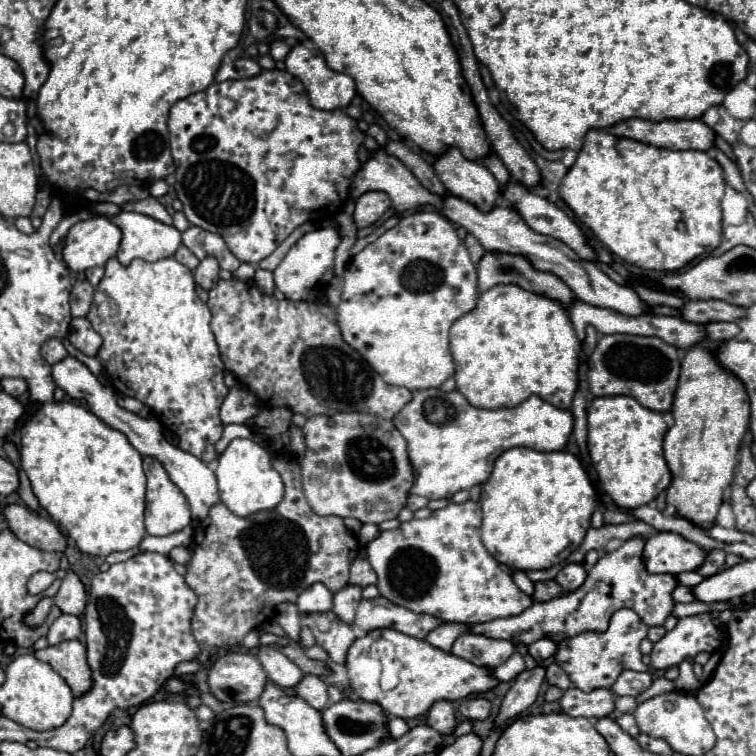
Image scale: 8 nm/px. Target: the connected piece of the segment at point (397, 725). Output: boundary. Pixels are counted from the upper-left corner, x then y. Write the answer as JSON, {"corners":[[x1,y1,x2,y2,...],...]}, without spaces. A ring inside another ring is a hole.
{"corners":[[389,717,389,731,391,731,391,737,397,739,397,737,403,737,409,731,409,725,405,723,405,719]]}

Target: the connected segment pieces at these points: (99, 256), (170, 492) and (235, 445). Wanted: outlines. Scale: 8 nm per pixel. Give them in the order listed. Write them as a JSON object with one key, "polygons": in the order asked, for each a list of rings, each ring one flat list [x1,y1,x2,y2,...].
{"polygons":[[[105,217,75,223,63,239,63,259,75,273,105,265,115,257,121,241,121,231]],[[153,457,143,459,147,475,147,509,145,527,149,535,169,535,191,523,185,495,169,481,163,465]],[[233,439,221,453,215,475,219,481,221,503,225,503,225,507,239,517,247,517,263,509,275,509,285,491,279,473,271,465,269,453,253,439]]]}

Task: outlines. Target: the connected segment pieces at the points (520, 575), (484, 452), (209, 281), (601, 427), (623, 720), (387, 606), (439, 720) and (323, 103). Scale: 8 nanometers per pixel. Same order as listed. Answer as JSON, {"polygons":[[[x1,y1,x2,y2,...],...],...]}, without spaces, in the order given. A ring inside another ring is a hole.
{"polygons":[[[513,571,513,581,517,583,517,587,523,593,527,593,529,597,533,597,533,583,531,583,531,579,523,571]],[[421,389,413,393,411,403,407,403,395,417,395,427,407,439,409,459,415,469,415,483,411,493,423,495,427,499,453,497,461,489,471,489,489,479,495,459,511,447,529,447,535,451,561,451,567,447,573,435,573,415,569,409,557,409,541,397,533,395,513,409,479,409,469,405,469,401,459,393,443,393,439,389]],[[205,257,195,269,195,283,199,283,205,291,209,291,219,281,219,263,215,257]],[[627,395,595,397,589,405,587,421,587,449,599,475,599,483,621,509,637,509,647,505,669,487,671,473,663,457,667,425,661,413,645,409,637,399]],[[621,713,621,715,613,715,613,719,615,719,615,723,625,731,625,733,629,733,631,737,637,737,641,731,639,731,639,727,637,727,637,723,635,723,635,717,631,715,631,713]],[[379,595,375,599,361,599,355,613,355,625,363,631,391,627,405,635,425,639,425,635,437,625,441,625,441,621,433,615,419,615,405,607,393,605,389,599]],[[437,701,427,711,427,725,431,725,441,735,453,735,457,727,457,717,449,701]],[[297,45,287,55,285,65,287,65,287,71,293,73,305,85,309,101,315,109,327,109,327,111,345,109,355,97,355,81,345,73,337,73,337,71,329,69,327,63,325,63,323,53,319,49,309,49,305,45]]]}

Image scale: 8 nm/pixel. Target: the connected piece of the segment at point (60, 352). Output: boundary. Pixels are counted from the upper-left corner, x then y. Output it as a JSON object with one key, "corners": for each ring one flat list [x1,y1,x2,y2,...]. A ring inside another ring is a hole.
{"corners":[[49,339,49,341,45,341,43,347,41,347,41,353,43,353,45,361,51,363,51,365,57,363,57,361,61,361,61,359,67,355,67,351,65,351,65,347,63,347,63,343,61,343,59,339]]}

